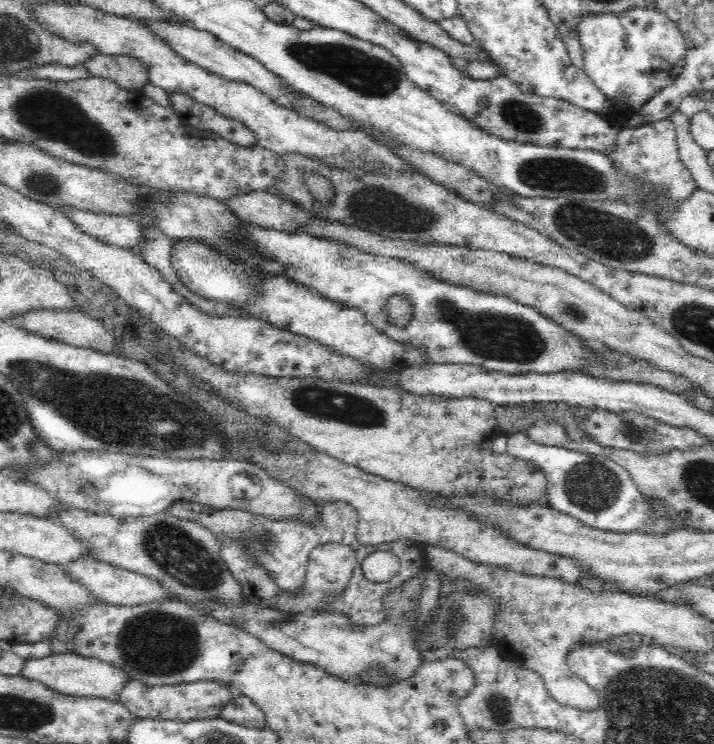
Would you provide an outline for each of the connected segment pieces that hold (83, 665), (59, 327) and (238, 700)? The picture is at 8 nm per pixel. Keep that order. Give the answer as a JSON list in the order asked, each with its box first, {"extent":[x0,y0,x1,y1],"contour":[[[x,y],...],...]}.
[{"extent":[21,652,128,700],"contour":[[[74,652],[50,655],[25,661],[21,675],[31,681],[38,681],[60,694],[75,697],[106,698],[119,700],[122,689],[128,684],[128,675],[117,666],[97,658],[86,658]]]},{"extent":[6,309,116,352],"contour":[[[37,309],[30,310],[28,313],[19,315],[17,318],[6,321],[16,327],[20,327],[32,334],[40,335],[45,339],[52,339],[64,344],[76,347],[84,347],[100,352],[112,352],[116,348],[116,338],[112,334],[106,332],[106,328],[102,328],[102,324],[98,320],[92,320],[88,316],[84,316],[83,312],[78,310],[58,310],[58,309]]]},{"extent":[218,693,266,728],"contour":[[[239,693],[224,704],[218,718],[247,728],[266,727],[265,715],[260,707],[251,698]]]}]

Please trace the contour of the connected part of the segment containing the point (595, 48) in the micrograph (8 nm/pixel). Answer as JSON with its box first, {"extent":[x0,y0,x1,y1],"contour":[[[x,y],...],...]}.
{"extent":[576,8,686,112],"contour":[[[654,8],[586,12],[576,20],[583,71],[610,102],[624,101],[633,112],[674,84],[686,64],[685,38],[678,25]]]}

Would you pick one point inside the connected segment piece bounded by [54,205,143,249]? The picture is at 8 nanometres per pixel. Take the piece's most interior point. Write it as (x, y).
(116, 230)

